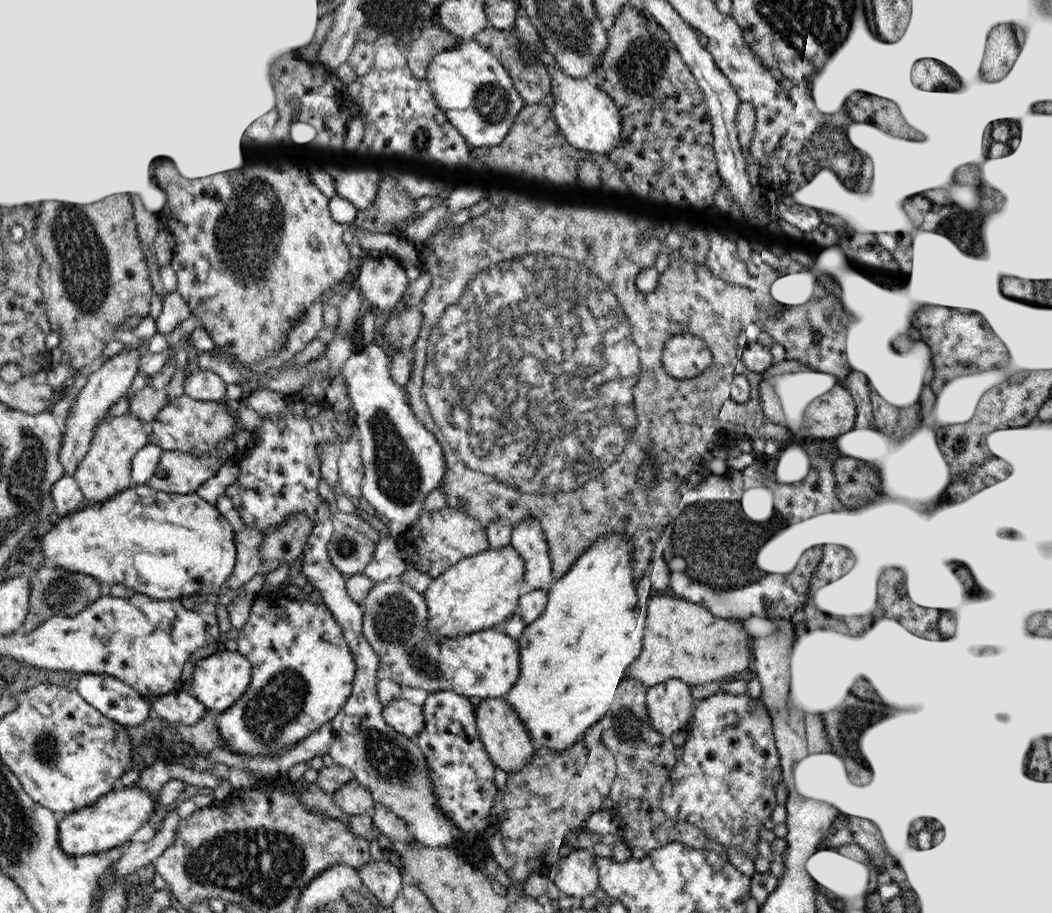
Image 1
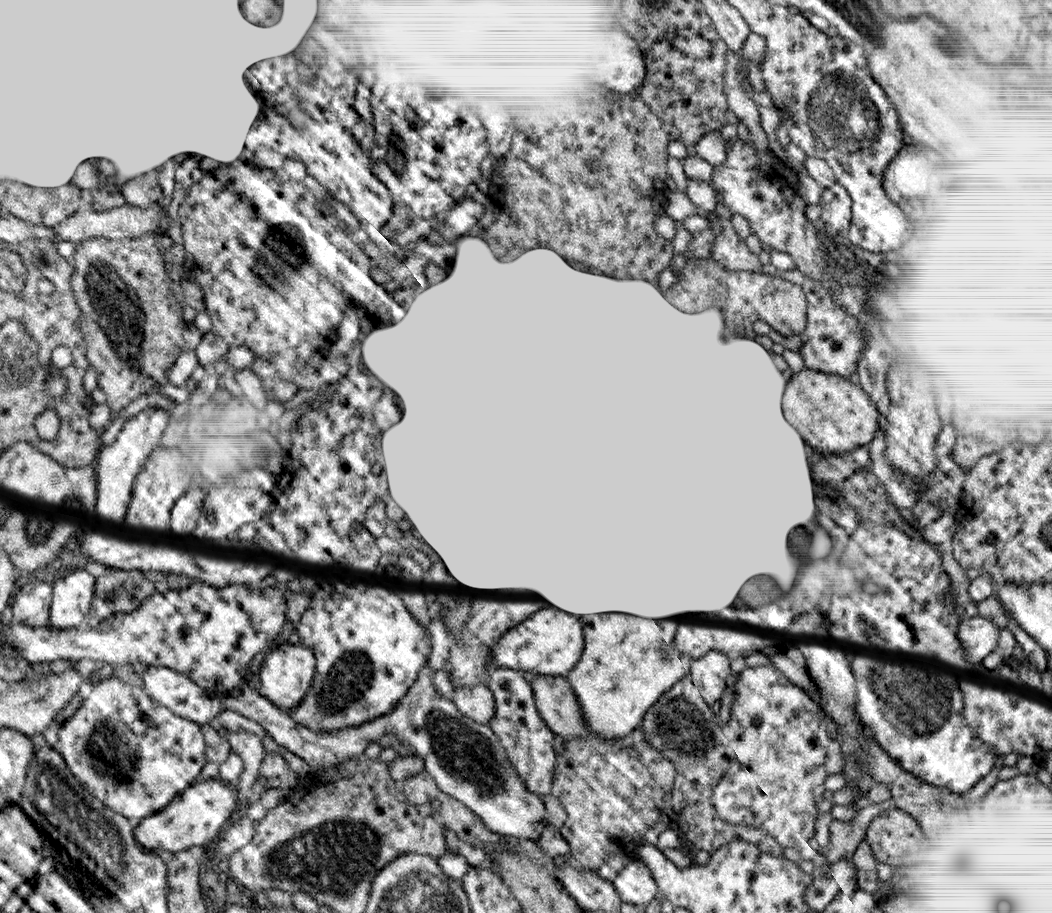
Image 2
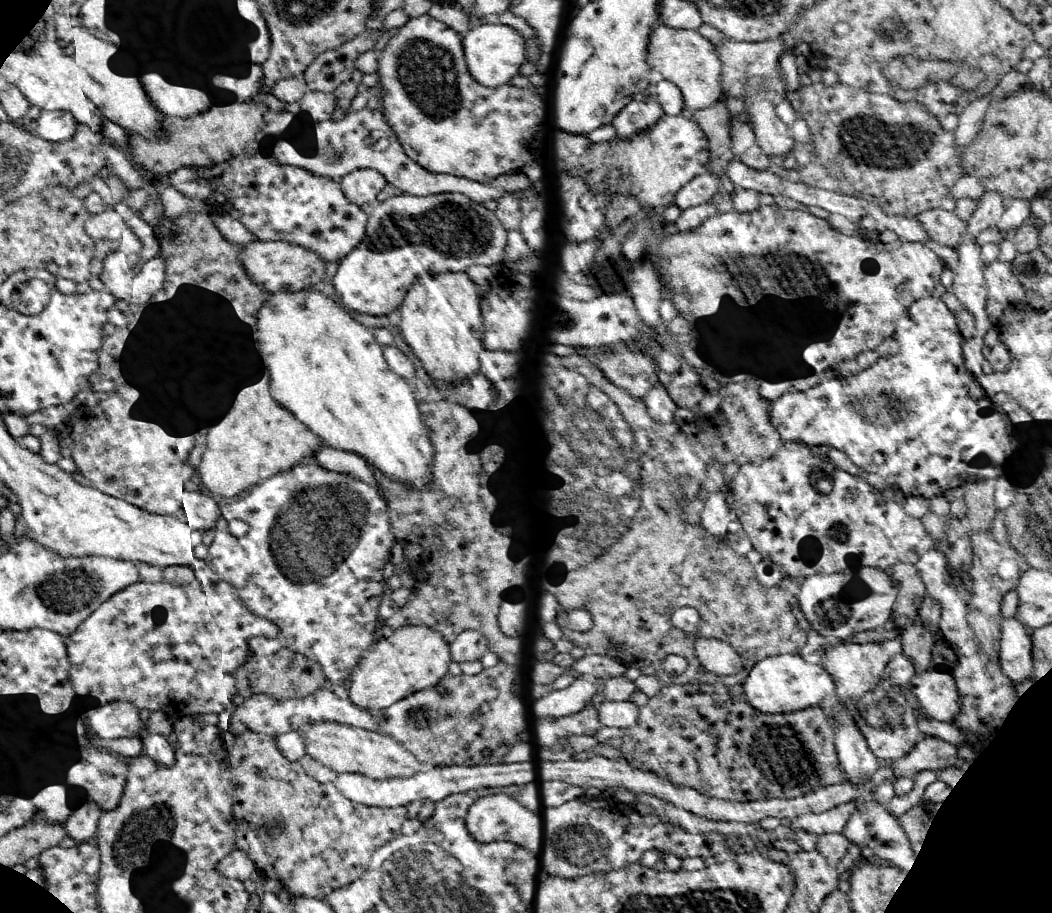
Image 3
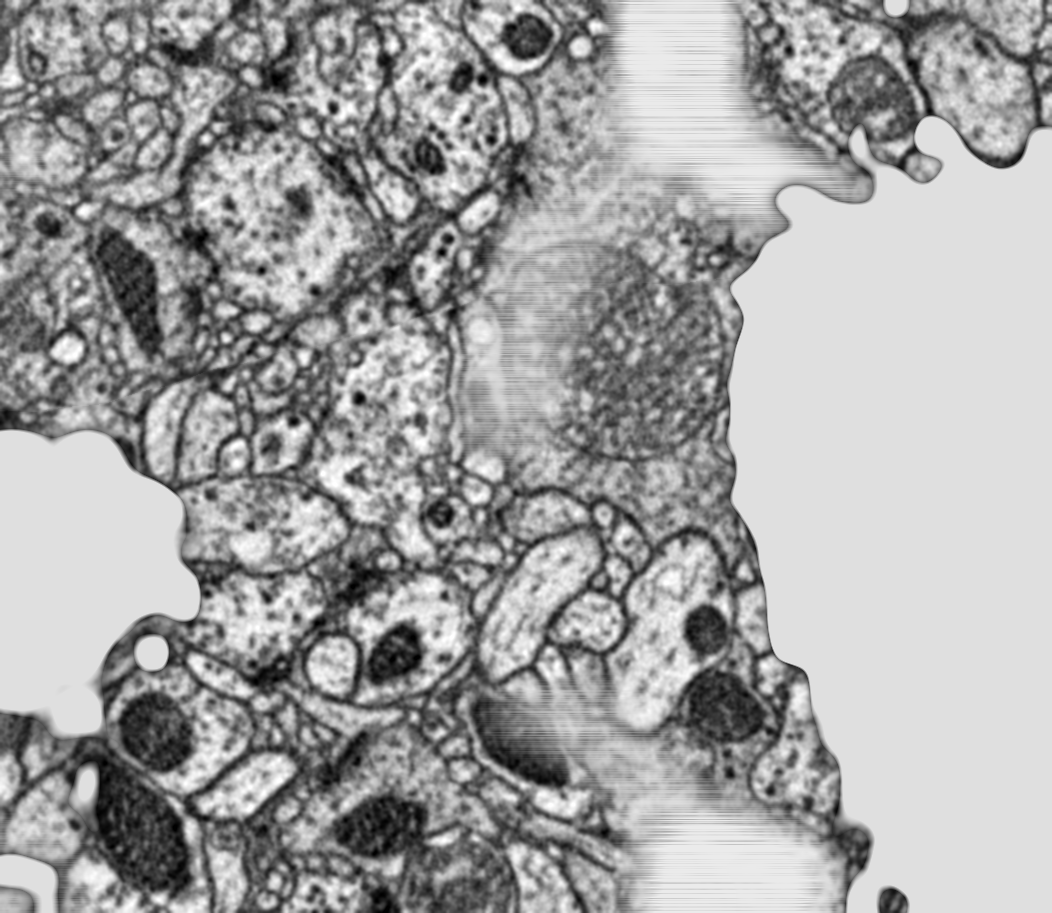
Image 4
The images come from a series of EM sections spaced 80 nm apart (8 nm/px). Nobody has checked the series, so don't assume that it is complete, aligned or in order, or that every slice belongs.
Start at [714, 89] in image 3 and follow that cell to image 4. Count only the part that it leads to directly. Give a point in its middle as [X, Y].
[212, 419]

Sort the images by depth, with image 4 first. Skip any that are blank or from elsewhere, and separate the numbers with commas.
4, 2, 1, 3

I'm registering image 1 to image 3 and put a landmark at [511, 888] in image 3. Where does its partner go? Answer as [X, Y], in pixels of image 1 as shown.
[919, 216]

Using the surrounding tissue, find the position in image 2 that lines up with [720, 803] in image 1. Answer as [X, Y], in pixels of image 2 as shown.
[766, 776]

